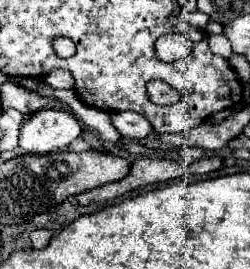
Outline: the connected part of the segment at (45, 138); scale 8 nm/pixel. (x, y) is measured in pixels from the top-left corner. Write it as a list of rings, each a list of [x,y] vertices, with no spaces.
[[[44,108],[24,122],[18,146],[28,154],[48,154],[68,150],[68,144],[80,134],[82,128],[70,112]]]

